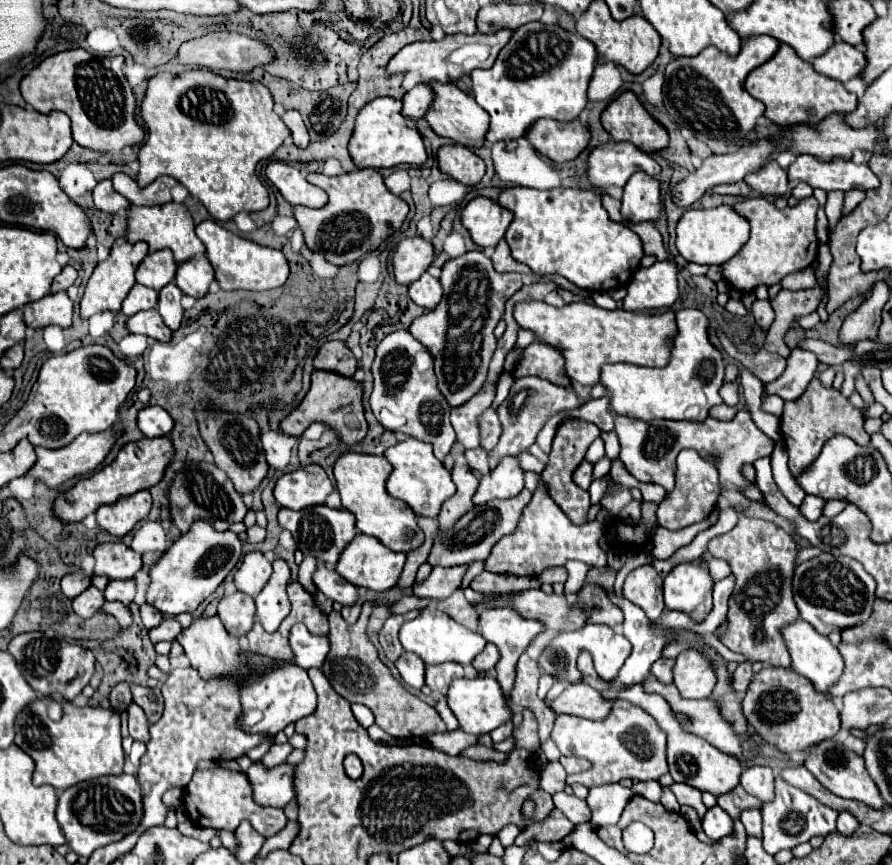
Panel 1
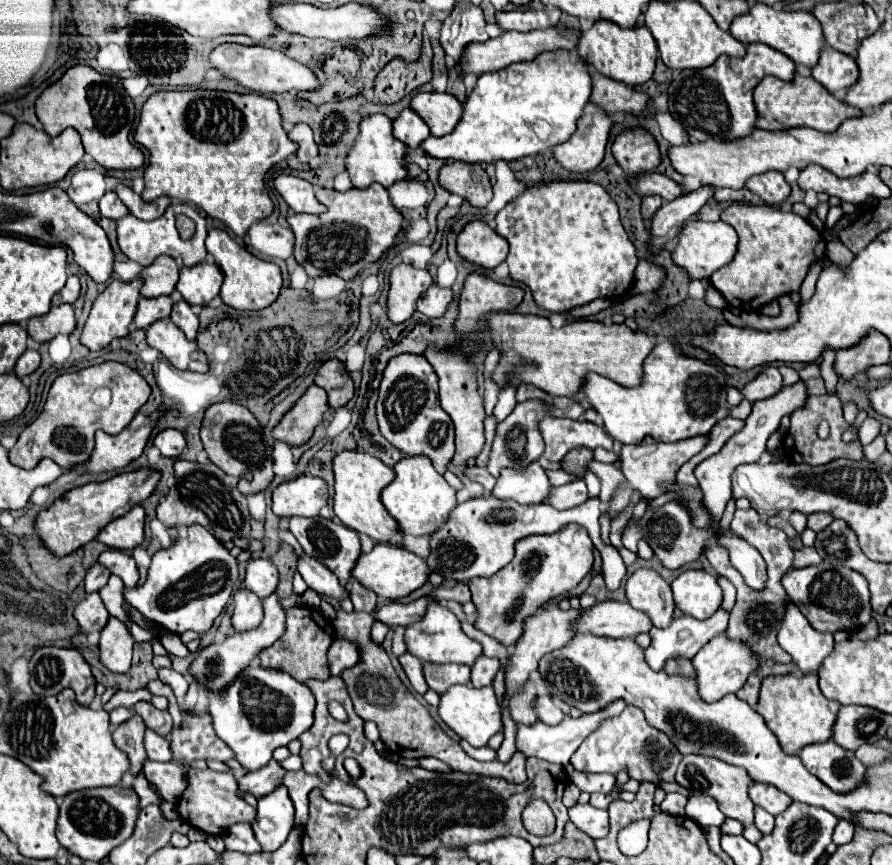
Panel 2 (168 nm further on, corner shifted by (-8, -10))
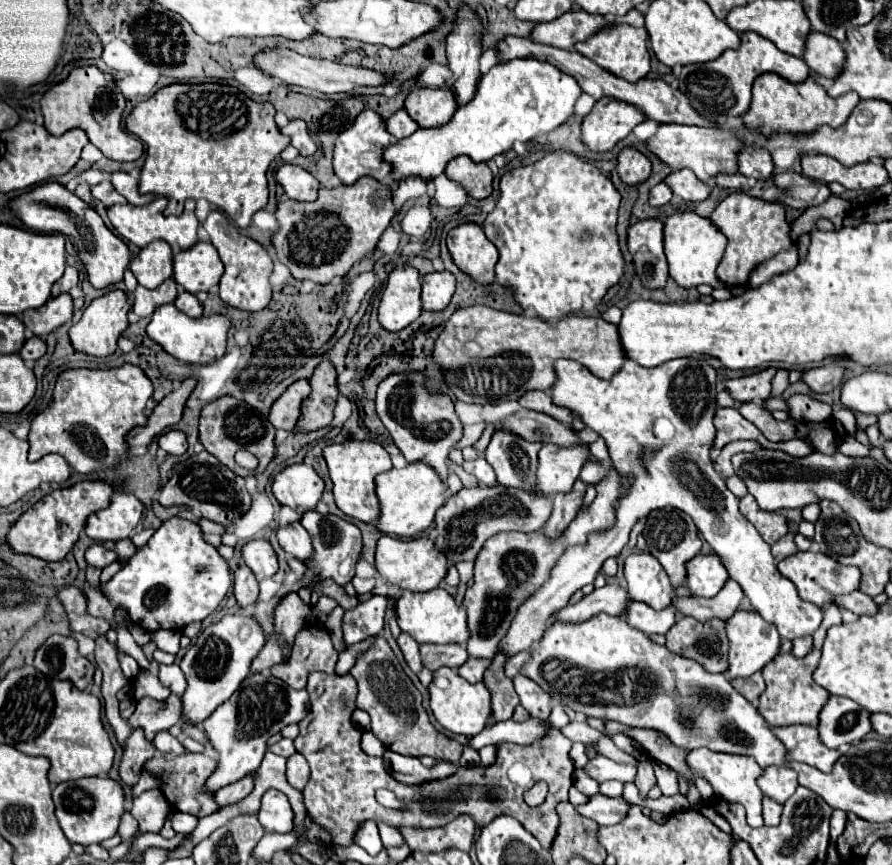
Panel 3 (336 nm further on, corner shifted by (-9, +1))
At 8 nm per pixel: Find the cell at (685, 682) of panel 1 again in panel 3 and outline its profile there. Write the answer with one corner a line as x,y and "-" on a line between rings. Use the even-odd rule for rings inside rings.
748,611
734,613
730,619
726,619
726,637
730,641
728,669
724,673
728,679
750,677
752,673
760,671
768,661
772,661
780,649
780,635
776,627
764,621
758,613
748,613

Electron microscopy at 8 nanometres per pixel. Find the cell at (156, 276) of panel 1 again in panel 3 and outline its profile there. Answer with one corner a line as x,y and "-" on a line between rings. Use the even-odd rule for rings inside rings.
152,241
132,259
130,269
142,287
156,289
174,273
170,245
166,241

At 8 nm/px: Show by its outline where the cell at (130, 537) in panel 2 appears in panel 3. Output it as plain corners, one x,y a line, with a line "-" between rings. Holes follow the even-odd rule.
114,493
104,511
94,513
86,523
86,535
96,541
128,539
140,523
142,503
132,493

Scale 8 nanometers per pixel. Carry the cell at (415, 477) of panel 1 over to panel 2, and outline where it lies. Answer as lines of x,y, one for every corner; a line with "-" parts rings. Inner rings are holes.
405,456
395,464
395,480
381,492
381,502
387,512
399,524
403,534
425,536
433,534
455,508
455,490
445,482
445,478
433,468
433,464
425,456

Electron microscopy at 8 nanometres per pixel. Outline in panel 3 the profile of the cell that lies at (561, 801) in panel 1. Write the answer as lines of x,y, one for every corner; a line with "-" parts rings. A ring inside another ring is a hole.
592,795
588,797
586,803
576,805
576,811
592,821
596,821
598,825
616,825
624,815
626,815
626,801
620,799
612,799
606,795

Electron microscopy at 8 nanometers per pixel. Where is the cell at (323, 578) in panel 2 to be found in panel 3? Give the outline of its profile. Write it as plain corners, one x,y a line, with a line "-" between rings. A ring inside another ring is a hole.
296,521
284,529
278,529
278,543
288,555
292,555
300,561
308,561
314,557
312,539
310,539
308,531
300,525
300,521

